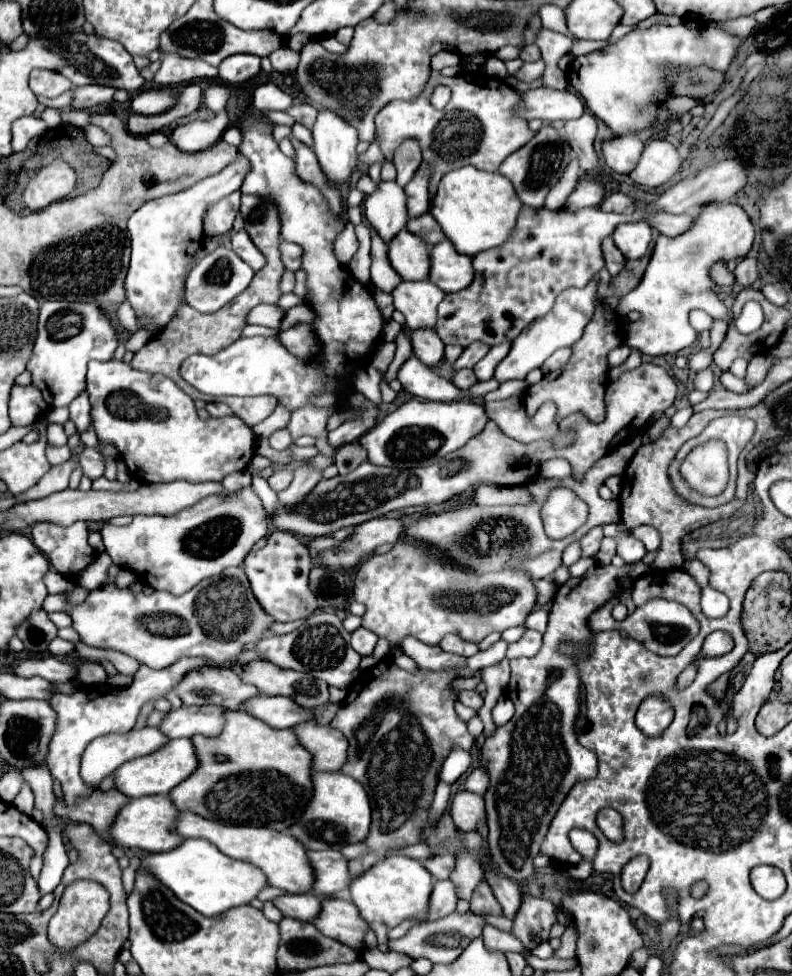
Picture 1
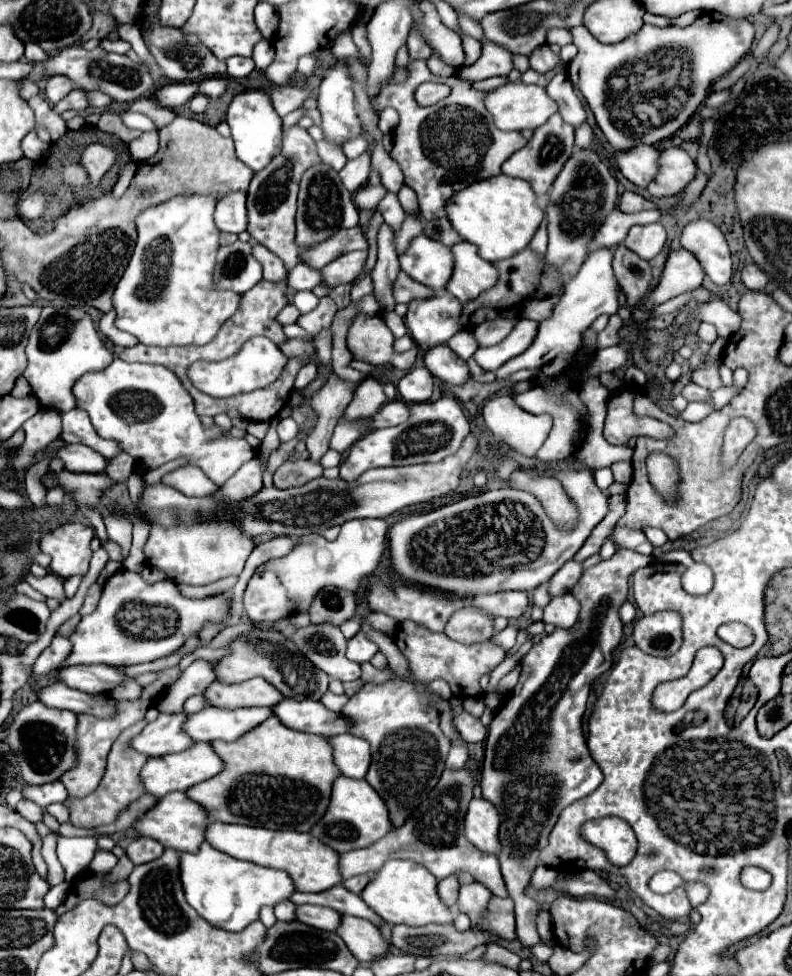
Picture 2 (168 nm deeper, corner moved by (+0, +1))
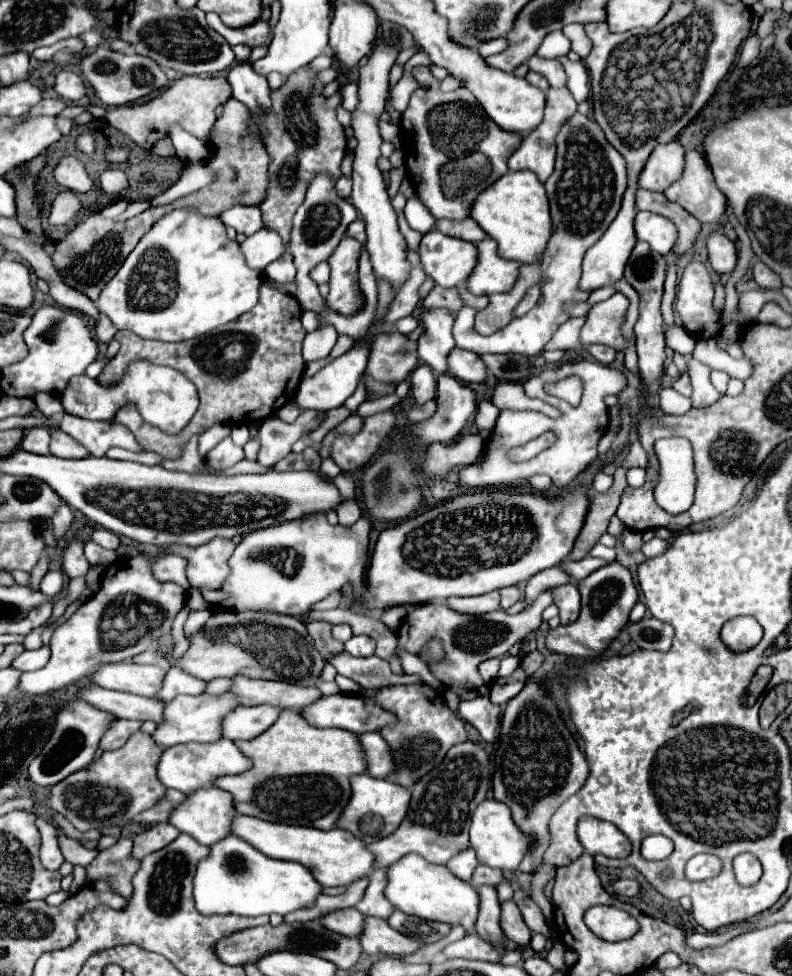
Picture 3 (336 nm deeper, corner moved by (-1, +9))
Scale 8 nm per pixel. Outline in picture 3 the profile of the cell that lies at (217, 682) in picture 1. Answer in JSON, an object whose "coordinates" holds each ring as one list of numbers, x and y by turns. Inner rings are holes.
{"coordinates":[[238,675,232,679,230,693,238,697,240,705,270,703,280,709,304,709,322,695,318,687,300,687,284,681,252,679,246,675]]}

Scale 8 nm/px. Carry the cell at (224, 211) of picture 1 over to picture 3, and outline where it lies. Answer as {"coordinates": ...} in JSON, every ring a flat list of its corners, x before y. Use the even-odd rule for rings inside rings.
{"coordinates":[[232,205,220,215,220,219,224,221,224,225,234,227,238,233,244,235,252,235,262,229,262,215,260,209,254,205]]}

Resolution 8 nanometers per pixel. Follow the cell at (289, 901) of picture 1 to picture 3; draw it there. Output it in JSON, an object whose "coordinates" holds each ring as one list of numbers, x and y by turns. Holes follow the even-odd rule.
{"coordinates":[[336,909,334,913,326,913,326,917,320,921,326,925,326,929,334,929,334,933,358,937,362,931,364,915,358,909]]}

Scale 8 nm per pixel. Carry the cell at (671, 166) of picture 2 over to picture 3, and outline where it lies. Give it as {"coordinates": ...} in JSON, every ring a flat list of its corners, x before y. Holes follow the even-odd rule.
{"coordinates":[[692,149,686,151,686,169,682,171,682,177,678,177,664,195,682,205,700,223,708,225,714,225,722,217,726,205,726,197,716,187,706,157]]}

